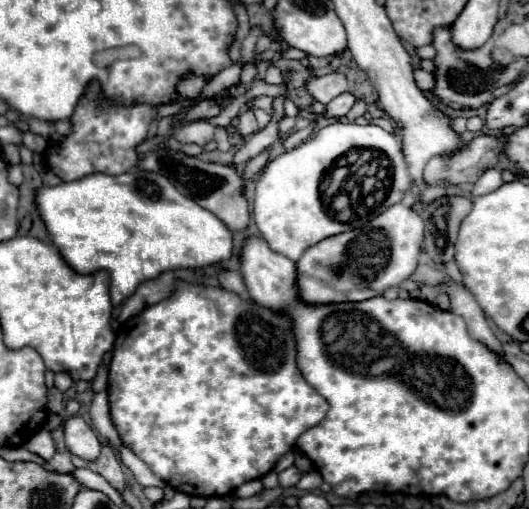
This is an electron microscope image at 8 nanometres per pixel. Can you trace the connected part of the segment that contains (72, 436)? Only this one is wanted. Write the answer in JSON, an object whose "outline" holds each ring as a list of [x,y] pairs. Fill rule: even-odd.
{"outline":[[[69,416],[63,422],[63,434],[65,434],[65,444],[71,454],[83,460],[95,460],[99,456],[101,442],[95,430],[83,418]]]}

